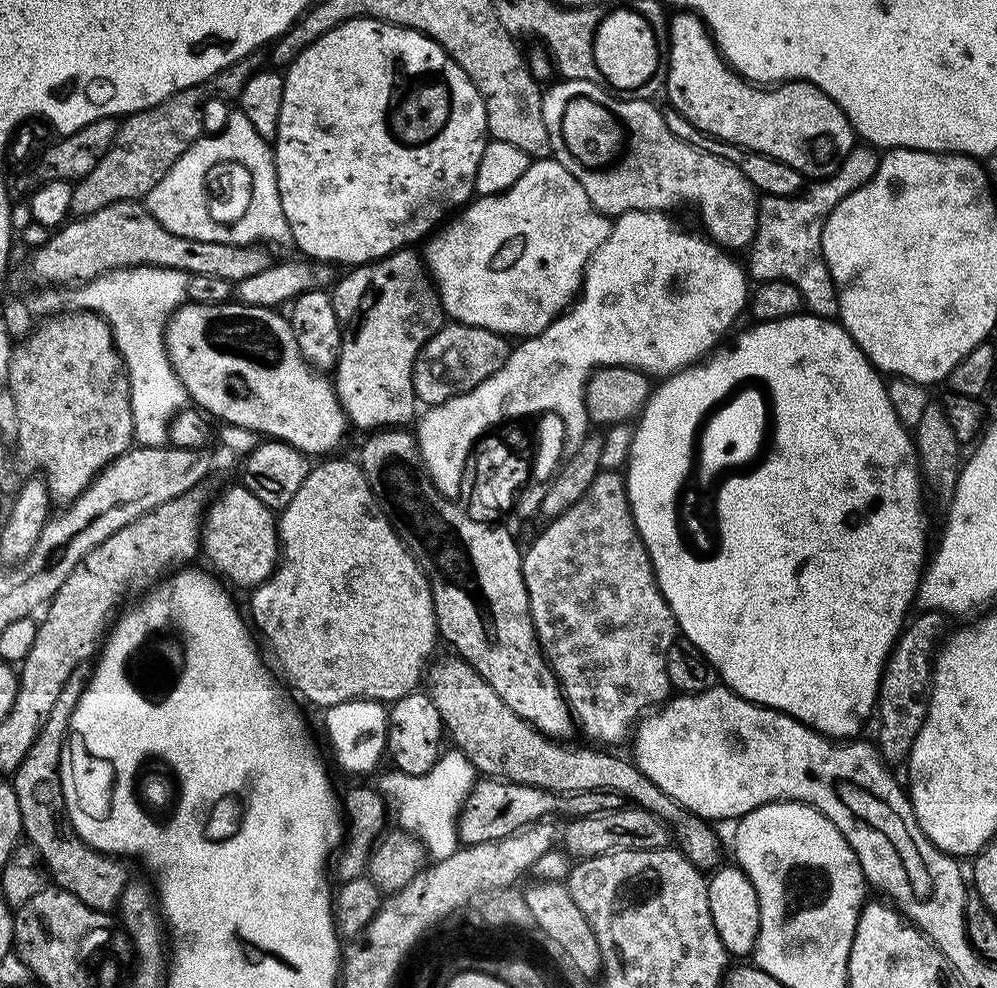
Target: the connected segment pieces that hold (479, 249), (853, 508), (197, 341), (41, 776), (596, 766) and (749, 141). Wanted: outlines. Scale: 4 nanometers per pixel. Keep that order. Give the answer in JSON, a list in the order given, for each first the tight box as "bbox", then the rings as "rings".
[{"bbox":[422,158,613,338],"rings":[[[536,158],[529,163],[526,174],[522,174],[522,178],[518,178],[518,182],[514,182],[514,186],[510,186],[505,192],[500,192],[497,196],[481,196],[473,199],[463,211],[453,215],[427,241],[427,244],[429,243],[428,249],[423,249],[422,256],[435,283],[436,291],[440,293],[440,301],[445,313],[455,323],[478,326],[491,332],[501,333],[508,338],[513,338],[512,336],[527,338],[537,336],[542,330],[546,330],[546,326],[553,324],[556,317],[581,295],[584,283],[584,269],[588,266],[589,258],[602,246],[602,242],[606,242],[606,238],[612,232],[612,225],[613,221],[604,213],[598,211],[590,202],[590,198],[586,198],[586,190],[582,190],[578,178],[574,178],[574,174],[570,174],[570,170],[566,170],[561,161],[555,158]]]},{"bbox":[624,314,930,742],"rings":[[[801,314],[781,320],[756,322],[751,326],[753,328],[749,332],[742,333],[729,348],[721,347],[719,350],[713,351],[707,358],[682,368],[678,372],[671,373],[665,379],[668,381],[660,389],[657,387],[651,393],[651,396],[648,397],[648,403],[638,417],[638,423],[632,434],[632,445],[629,450],[624,485],[628,487],[628,501],[632,507],[632,517],[636,523],[640,540],[648,551],[648,557],[652,559],[652,569],[656,575],[660,593],[666,598],[672,616],[676,619],[677,629],[682,633],[683,639],[694,642],[694,646],[698,646],[698,650],[702,650],[702,654],[706,654],[706,658],[716,669],[719,679],[742,698],[752,700],[755,704],[763,704],[766,708],[775,708],[777,712],[785,712],[787,716],[793,716],[795,720],[808,725],[813,732],[819,732],[820,735],[827,736],[836,742],[844,742],[849,738],[859,737],[863,733],[860,731],[864,728],[864,719],[871,712],[873,715],[874,709],[877,707],[880,677],[884,675],[884,666],[888,662],[888,657],[892,655],[892,649],[896,641],[900,639],[901,631],[909,619],[908,607],[910,609],[913,607],[916,590],[920,586],[922,573],[926,567],[926,557],[930,552],[930,544],[928,548],[926,542],[928,520],[924,517],[926,492],[922,487],[920,457],[916,455],[916,442],[913,433],[905,428],[890,402],[885,377],[868,361],[868,355],[857,346],[854,338],[843,324],[832,318],[815,314]]]},{"bbox":[164,302,346,458],"rings":[[[184,302],[173,312],[168,320],[168,325],[164,328],[164,345],[168,350],[168,357],[178,374],[178,378],[182,382],[182,386],[188,392],[189,401],[201,413],[207,414],[209,412],[210,415],[224,420],[220,422],[223,422],[225,425],[234,428],[245,428],[259,434],[261,437],[280,440],[283,444],[294,446],[299,452],[304,453],[309,458],[324,458],[329,454],[335,453],[332,451],[344,440],[344,428],[346,429],[344,407],[342,407],[340,399],[336,396],[333,381],[329,377],[328,380],[324,377],[327,375],[318,374],[317,369],[313,368],[309,364],[308,359],[302,354],[302,350],[298,350],[298,338],[292,329],[291,319],[287,315],[279,316],[278,312],[275,307],[250,306],[249,304],[241,304],[239,302],[225,302],[223,304]]]},{"bbox":[11,690,130,913],"rings":[[[65,690],[57,705],[44,717],[36,741],[30,746],[26,758],[11,777],[12,788],[18,794],[18,810],[22,814],[23,835],[27,843],[40,853],[47,875],[54,879],[55,887],[64,888],[74,898],[86,902],[96,912],[111,913],[120,901],[123,888],[129,882],[130,873],[117,857],[92,848],[68,823],[64,810],[64,795],[60,785],[60,756],[64,753],[64,741],[68,735],[68,721],[77,697]]]},{"bbox":[426,654,664,808],"rings":[[[455,654],[447,655],[431,661],[426,672],[426,691],[434,706],[438,706],[447,739],[452,739],[451,743],[470,758],[477,773],[557,794],[597,790],[625,792],[637,808],[644,808],[648,800],[658,800],[664,793],[631,759],[623,760],[620,756],[611,756],[608,753],[611,751],[595,747],[563,748],[556,744],[560,742],[545,736],[514,714],[465,660]]]},{"bbox":[666,10,858,178],"rings":[[[680,10],[668,21],[668,78],[666,93],[676,112],[688,124],[693,124],[708,138],[725,140],[737,148],[746,148],[763,156],[794,166],[806,178],[835,177],[841,162],[850,154],[858,137],[852,130],[848,115],[818,86],[809,80],[786,80],[775,86],[761,86],[738,75],[728,67],[703,20],[694,12]]]}]

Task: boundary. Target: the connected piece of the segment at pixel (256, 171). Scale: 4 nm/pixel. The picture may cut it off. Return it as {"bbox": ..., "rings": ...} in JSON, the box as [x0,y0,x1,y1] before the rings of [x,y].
{"bbox":[148,110,278,246],"rings":[[[239,110],[233,111],[224,132],[217,136],[207,136],[195,140],[186,150],[186,154],[182,154],[182,158],[178,158],[178,162],[170,166],[166,178],[162,178],[162,182],[158,182],[158,186],[148,192],[148,212],[154,214],[154,218],[158,218],[162,226],[166,226],[166,230],[186,238],[194,238],[204,246],[210,243],[236,244],[253,241],[256,230],[252,225],[254,217],[250,214],[240,214],[238,226],[236,218],[230,222],[214,220],[210,204],[212,198],[208,196],[208,174],[216,169],[242,170],[250,174],[250,208],[257,212],[264,200],[272,200],[272,204],[276,204],[278,186],[273,149],[269,141],[260,137],[254,126],[250,126],[250,118],[246,118]]]}

